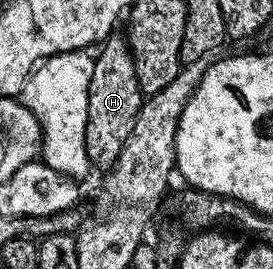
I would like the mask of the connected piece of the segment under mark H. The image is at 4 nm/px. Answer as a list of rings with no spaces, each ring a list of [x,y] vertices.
[[[111,34],[97,49],[94,56],[92,82],[88,90],[88,126],[86,127],[86,149],[91,165],[95,169],[109,170],[120,158],[132,126],[140,114],[144,99],[142,87],[136,78],[134,56],[130,53],[130,42],[125,35]]]

